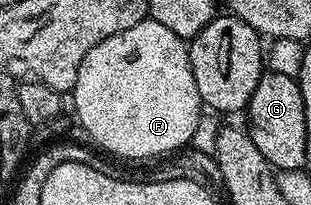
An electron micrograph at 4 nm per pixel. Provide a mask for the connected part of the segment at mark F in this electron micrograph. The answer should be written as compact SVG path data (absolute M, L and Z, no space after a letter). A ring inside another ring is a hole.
M150 19L137 23L137 27L129 27L129 31L109 35L109 39L97 43L97 47L93 47L93 51L81 59L74 97L75 113L84 131L100 145L99 149L104 154L115 159L159 159L162 153L181 148L199 125L201 102L191 70L188 42L173 35L169 27L161 27L161 23Z

